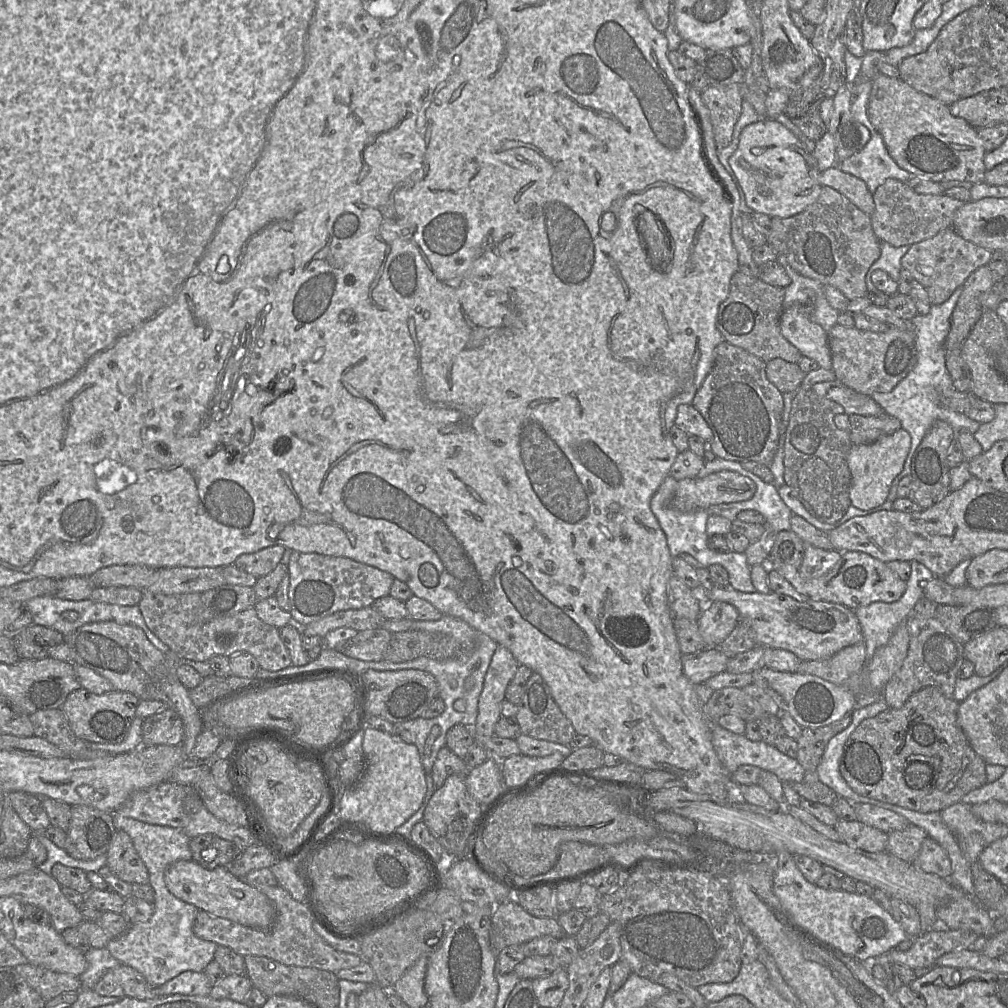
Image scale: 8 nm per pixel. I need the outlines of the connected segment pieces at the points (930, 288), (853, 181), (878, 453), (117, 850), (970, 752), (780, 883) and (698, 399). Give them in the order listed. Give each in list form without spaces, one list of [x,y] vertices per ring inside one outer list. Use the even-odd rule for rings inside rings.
[[[951,227],[932,238],[912,244],[902,257],[901,265],[925,288],[930,303],[938,305],[947,301],[975,270],[987,265],[991,256],[992,251],[965,240]]]
[[[838,166],[822,171],[819,180],[822,187],[832,187],[867,215],[873,214],[875,210],[873,194],[863,180],[843,172]]]
[[[900,428],[872,444],[858,445],[850,449],[847,454],[847,464],[851,472],[849,496],[852,506],[870,510],[886,501],[893,480],[903,469],[910,444],[910,434]]]
[[[117,830],[107,852],[106,866],[121,880],[130,884],[149,884],[146,865],[137,853],[130,836]]]
[[[925,687],[913,693],[901,708],[887,709],[874,717],[863,720],[845,742],[839,765],[840,774],[849,787],[861,796],[921,813],[941,812],[947,807],[960,802],[961,798],[967,793],[985,785],[987,778],[985,761],[972,749],[958,724],[958,708],[959,702],[946,697],[937,687]]]
[[[788,851],[774,855],[773,891],[793,926],[860,961],[879,957],[908,938],[891,913],[872,897],[842,889],[826,890],[807,881]]]
[[[724,340],[716,347],[713,367],[695,394],[692,404],[713,432],[710,444],[717,457],[737,462],[756,461],[770,468],[782,435],[785,443],[785,424],[782,421],[783,394],[768,380],[766,362]]]

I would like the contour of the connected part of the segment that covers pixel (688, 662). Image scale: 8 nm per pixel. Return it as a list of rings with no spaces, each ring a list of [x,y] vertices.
[[[719,647],[705,648],[692,654],[682,654],[683,672],[692,684],[701,684],[726,671],[728,660],[729,657]]]

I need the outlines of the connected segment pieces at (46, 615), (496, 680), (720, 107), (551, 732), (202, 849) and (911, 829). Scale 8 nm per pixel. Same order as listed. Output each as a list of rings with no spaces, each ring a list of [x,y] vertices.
[[[40,596],[22,603],[21,606],[30,612],[34,624],[52,627],[64,611],[74,610],[81,615],[92,604],[94,602],[90,599],[70,601],[55,596]]]
[[[497,645],[487,669],[478,701],[478,714],[471,728],[475,743],[486,749],[486,743],[494,735],[494,726],[501,717],[508,684],[514,677],[518,662],[506,647]]]
[[[740,84],[709,86],[702,91],[702,100],[710,112],[717,149],[727,147],[742,110]]]
[[[532,672],[518,705],[516,720],[522,734],[568,745],[576,734],[571,722],[554,701],[541,675]]]
[[[203,834],[190,839],[192,859],[206,869],[219,866],[229,867],[243,852],[234,842],[224,840],[213,834]]]
[[[910,823],[904,830],[888,833],[886,852],[903,861],[913,862],[927,837],[925,830]]]

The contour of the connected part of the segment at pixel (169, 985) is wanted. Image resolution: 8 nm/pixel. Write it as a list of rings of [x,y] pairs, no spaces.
[[[185,971],[155,988],[155,996],[172,994],[206,996],[210,994],[212,987],[204,971]]]

